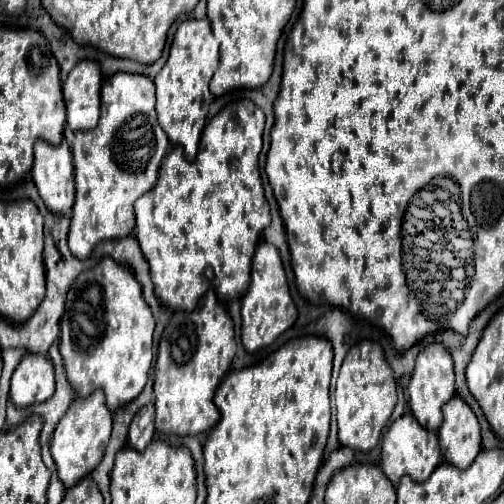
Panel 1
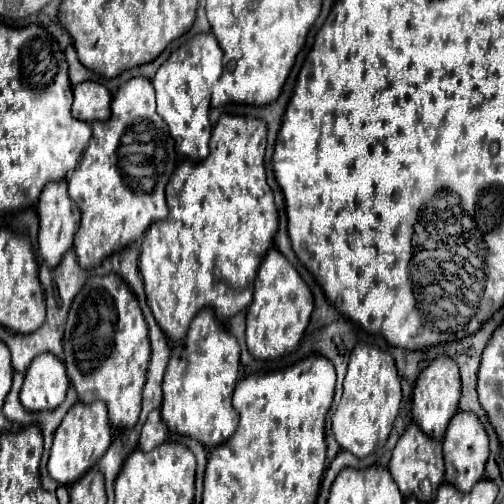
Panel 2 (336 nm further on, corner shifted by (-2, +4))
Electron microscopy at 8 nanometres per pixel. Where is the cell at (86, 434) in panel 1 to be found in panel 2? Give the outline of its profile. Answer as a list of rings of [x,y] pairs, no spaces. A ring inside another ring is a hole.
[[[94,400],[92,404],[76,402],[64,420],[60,422],[54,442],[50,448],[50,460],[48,460],[48,474],[58,484],[72,484],[76,482],[88,468],[92,468],[100,456],[108,450],[108,444],[112,442],[112,428],[108,422],[108,410],[102,400]]]

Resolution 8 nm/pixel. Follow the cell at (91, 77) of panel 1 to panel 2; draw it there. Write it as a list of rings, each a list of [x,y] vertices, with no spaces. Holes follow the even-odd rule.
[[[90,80],[80,82],[74,86],[72,116],[76,116],[82,122],[108,120],[110,102],[112,102],[112,96],[106,90],[106,86],[98,84],[98,82],[90,82]]]

